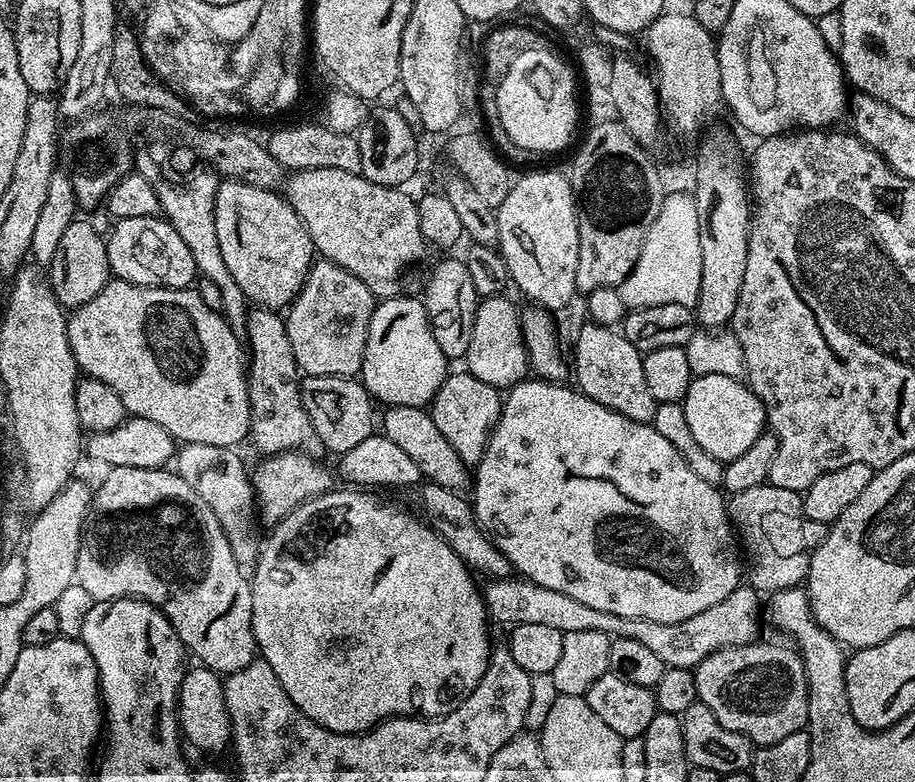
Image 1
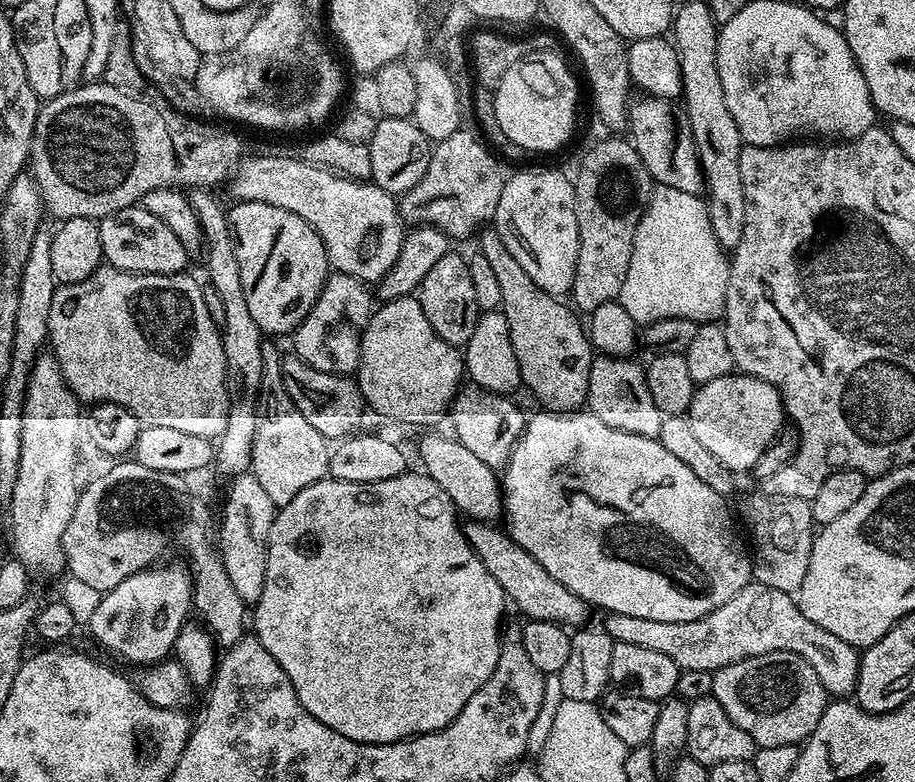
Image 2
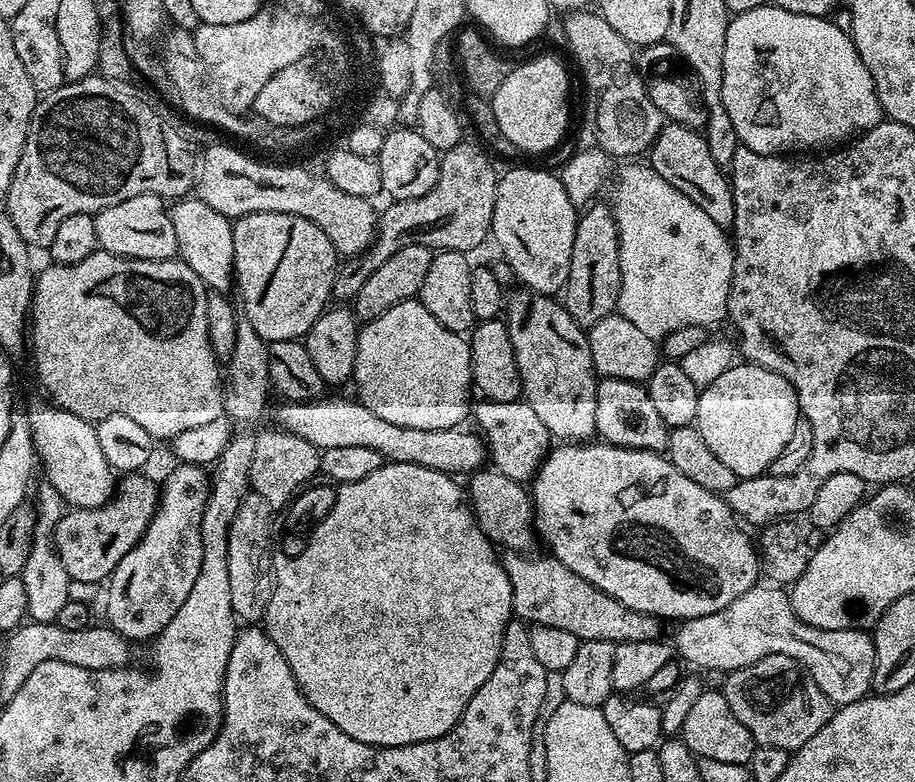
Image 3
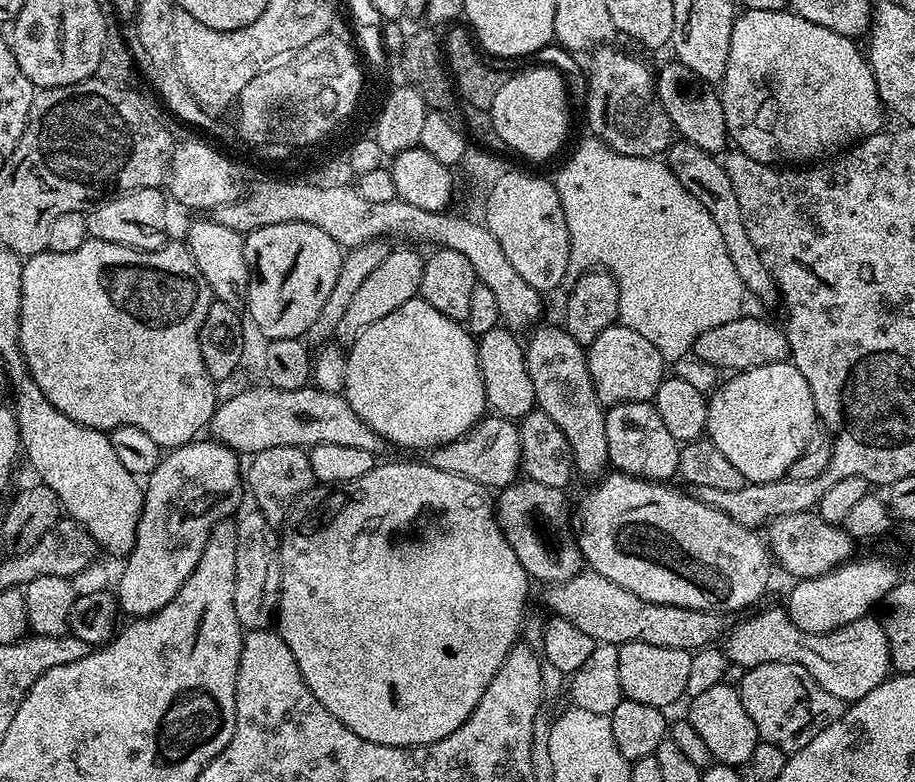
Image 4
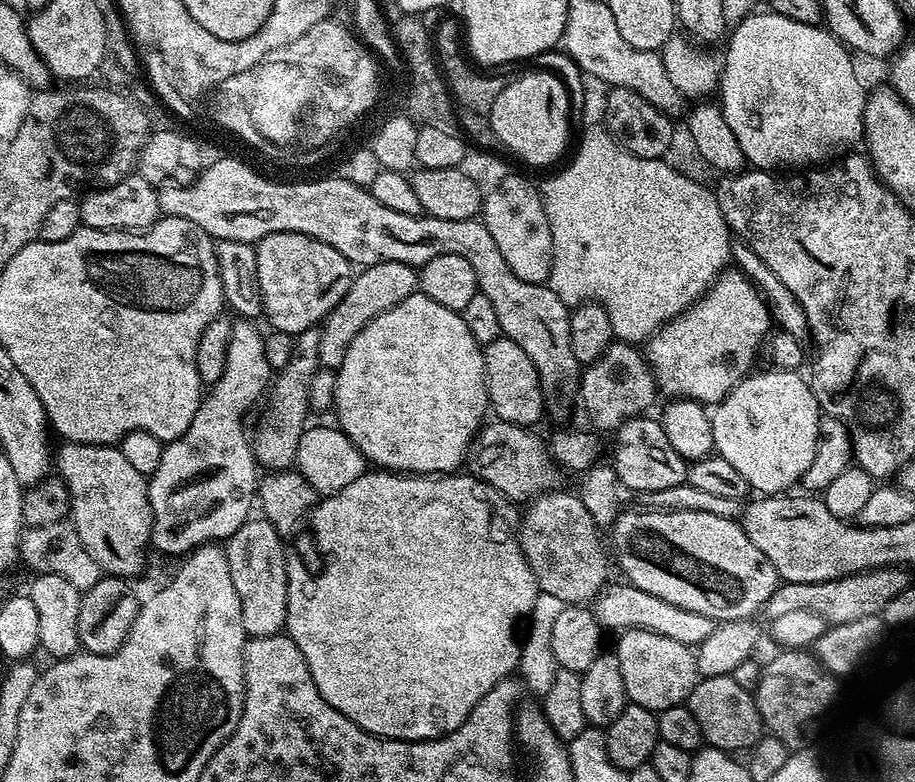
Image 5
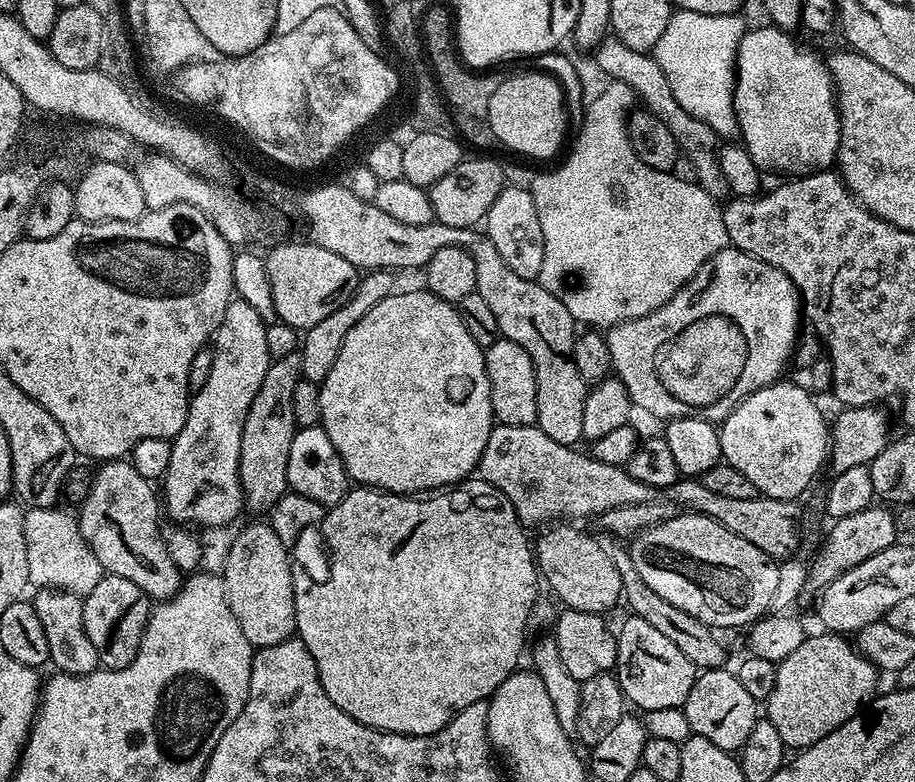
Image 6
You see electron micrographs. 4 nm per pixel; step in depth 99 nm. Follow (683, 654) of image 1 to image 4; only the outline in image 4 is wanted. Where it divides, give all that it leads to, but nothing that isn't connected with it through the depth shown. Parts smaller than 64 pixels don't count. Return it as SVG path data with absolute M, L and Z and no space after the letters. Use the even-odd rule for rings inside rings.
M783 607L764 608L761 612L755 612L748 614L753 616L737 622L723 641L722 651L731 663L746 670L770 662L797 664L812 675L822 690L845 702L861 700L883 680L889 679L892 667L890 650L886 634L875 615L858 618L833 632L810 634L798 630Z

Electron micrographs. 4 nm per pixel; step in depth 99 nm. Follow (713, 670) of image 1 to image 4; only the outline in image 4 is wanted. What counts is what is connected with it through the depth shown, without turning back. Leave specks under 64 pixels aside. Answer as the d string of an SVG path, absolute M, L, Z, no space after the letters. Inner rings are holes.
M770 662L749 668L738 687L742 706L746 706L746 714L750 714L761 740L789 754L802 750L802 746L806 746L806 742L811 742L817 734L822 734L826 726L838 724L846 707L845 701L822 690L812 675L797 664Z

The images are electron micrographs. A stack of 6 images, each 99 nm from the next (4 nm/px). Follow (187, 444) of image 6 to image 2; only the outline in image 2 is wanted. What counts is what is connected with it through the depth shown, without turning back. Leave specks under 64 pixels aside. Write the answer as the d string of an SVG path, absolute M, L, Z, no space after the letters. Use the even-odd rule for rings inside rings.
M183 563L167 564L130 574L114 590L101 595L98 610L94 610L94 618L86 621L86 628L110 655L135 666L158 664L173 655L178 634L189 619L194 581Z

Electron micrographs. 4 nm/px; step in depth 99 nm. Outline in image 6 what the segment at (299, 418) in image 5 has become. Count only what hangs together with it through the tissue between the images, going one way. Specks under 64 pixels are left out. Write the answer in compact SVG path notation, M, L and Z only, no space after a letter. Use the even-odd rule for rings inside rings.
M299 351L286 354L286 358L273 360L266 370L266 378L262 378L262 386L258 386L258 394L254 394L254 402L250 402L250 410L246 414L246 422L242 426L242 450L238 458L238 474L240 485L244 491L244 503L247 511L267 513L289 491L286 478L286 458L290 458L290 442L294 442L296 423L294 422L294 386L301 380Z

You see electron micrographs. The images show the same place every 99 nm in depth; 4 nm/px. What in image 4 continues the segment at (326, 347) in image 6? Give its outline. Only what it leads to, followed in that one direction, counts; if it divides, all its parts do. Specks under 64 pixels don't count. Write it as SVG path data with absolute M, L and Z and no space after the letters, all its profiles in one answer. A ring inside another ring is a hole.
M396 246L388 253L388 257L370 275L362 287L354 294L350 301L350 307L345 310L344 315L336 327L335 339L341 345L351 346L369 326L374 326L378 318L386 318L386 314L394 314L406 302L417 299L422 286L422 270L424 269L425 257L419 256L412 246Z

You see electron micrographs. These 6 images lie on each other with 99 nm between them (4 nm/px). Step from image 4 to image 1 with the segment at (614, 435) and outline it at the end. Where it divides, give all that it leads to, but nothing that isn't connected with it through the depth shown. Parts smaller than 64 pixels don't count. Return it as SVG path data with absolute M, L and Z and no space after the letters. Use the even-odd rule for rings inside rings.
M593 322L586 324L576 336L576 357L570 360L574 378L576 374L575 387L594 398L594 402L602 402L602 406L634 422L651 424L657 403L646 386L646 373L642 370L643 355L615 327Z

